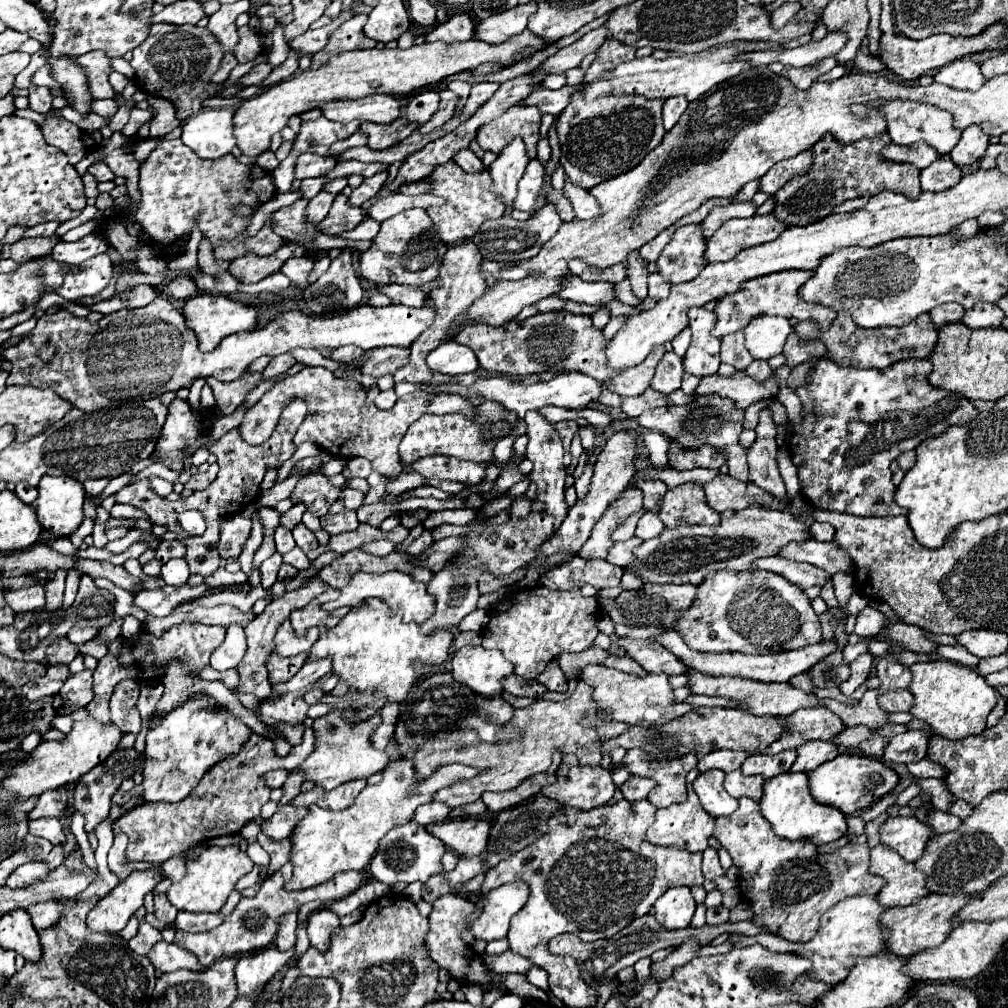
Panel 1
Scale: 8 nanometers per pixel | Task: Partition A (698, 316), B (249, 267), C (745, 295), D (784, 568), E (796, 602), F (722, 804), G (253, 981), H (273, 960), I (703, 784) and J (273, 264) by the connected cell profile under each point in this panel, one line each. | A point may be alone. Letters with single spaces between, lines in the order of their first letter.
A
B J
C
D
E
F I
G H

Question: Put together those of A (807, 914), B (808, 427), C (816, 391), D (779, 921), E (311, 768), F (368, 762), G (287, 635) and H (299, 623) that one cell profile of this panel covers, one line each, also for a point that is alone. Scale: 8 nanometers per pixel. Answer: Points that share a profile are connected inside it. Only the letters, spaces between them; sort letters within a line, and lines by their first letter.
A D
B C
E F
G
H

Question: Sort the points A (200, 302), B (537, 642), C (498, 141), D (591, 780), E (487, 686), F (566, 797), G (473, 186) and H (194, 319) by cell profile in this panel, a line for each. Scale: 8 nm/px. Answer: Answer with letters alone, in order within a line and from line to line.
A H
B
C
D F
E
G

